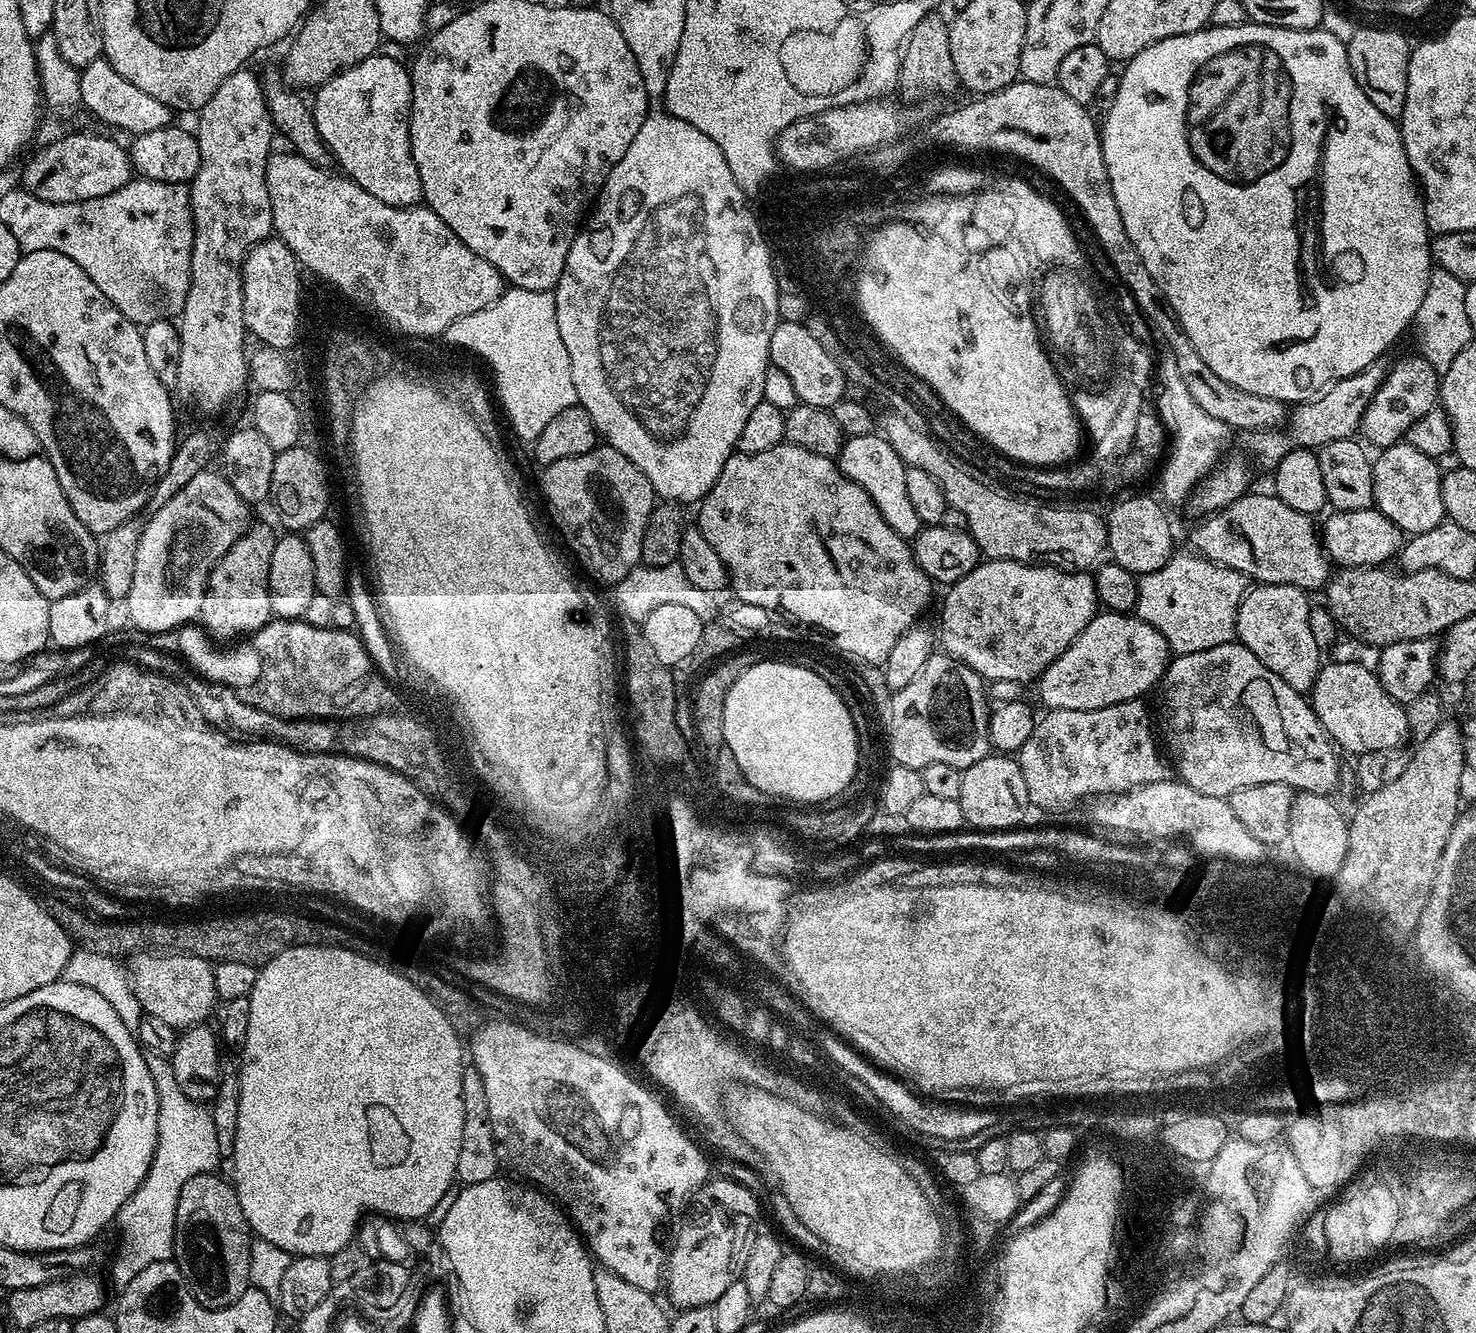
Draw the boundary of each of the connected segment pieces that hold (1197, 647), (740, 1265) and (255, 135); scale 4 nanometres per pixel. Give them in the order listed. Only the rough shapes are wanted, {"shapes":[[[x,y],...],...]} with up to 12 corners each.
{"shapes":[[[1195,551],[1139,577],[1175,655],[1230,643],[1250,581]],[[709,1179],[667,1253],[676,1310],[743,1277],[756,1196]],[[257,73],[199,109],[181,392],[249,383],[240,265],[273,235]]]}

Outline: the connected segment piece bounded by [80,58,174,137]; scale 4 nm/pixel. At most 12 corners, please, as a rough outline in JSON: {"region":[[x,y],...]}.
{"region":[[103,58],[80,69],[80,102],[133,137],[169,127],[173,109]]}

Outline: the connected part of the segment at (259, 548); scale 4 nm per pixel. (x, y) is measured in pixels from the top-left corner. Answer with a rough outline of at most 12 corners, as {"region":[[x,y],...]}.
{"region":[[241,531],[214,566],[198,620],[217,642],[273,619],[278,532]]}

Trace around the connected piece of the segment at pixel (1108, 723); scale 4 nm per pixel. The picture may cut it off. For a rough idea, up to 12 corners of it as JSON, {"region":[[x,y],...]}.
{"region":[[1143,699],[1054,708],[1018,754],[1060,812],[1169,779]]}

